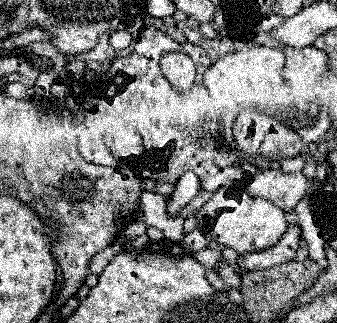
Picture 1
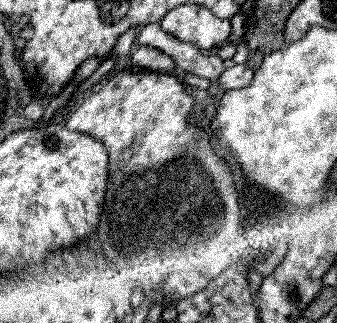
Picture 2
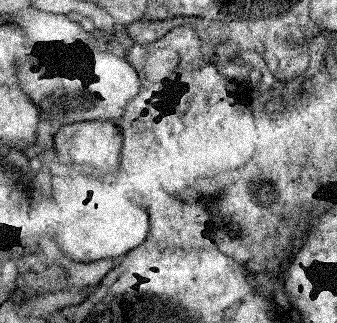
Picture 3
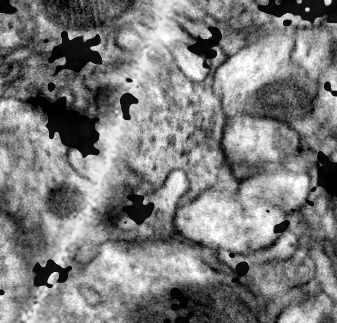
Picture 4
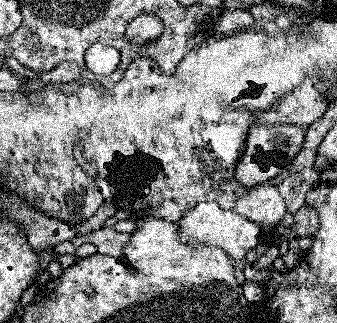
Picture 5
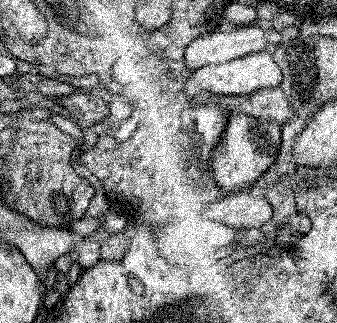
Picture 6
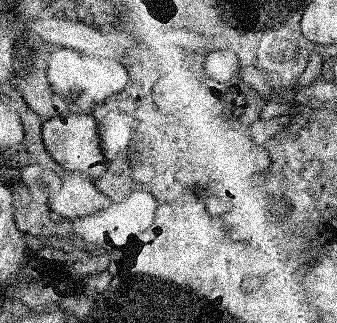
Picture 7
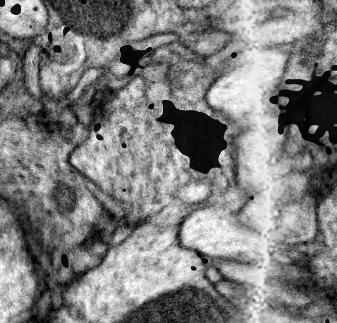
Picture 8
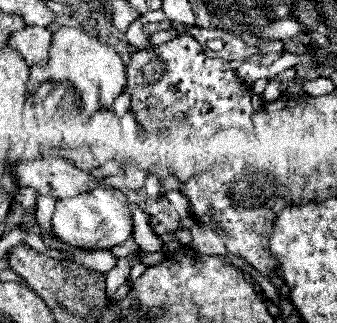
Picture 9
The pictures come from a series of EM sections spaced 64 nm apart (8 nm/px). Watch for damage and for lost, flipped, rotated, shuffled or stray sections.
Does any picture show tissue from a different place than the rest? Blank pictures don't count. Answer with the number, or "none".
2

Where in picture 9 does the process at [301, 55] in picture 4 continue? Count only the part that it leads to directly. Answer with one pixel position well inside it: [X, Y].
[33, 44]

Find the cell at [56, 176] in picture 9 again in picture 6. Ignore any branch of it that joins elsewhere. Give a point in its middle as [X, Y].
[241, 213]

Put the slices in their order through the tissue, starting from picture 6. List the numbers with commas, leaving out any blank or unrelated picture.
6, 5, 7, 8, 3, 4, 1, 9

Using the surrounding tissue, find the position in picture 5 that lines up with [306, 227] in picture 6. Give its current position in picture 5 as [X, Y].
[315, 227]

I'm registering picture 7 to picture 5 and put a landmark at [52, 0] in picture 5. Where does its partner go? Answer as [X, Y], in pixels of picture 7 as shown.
[270, 6]

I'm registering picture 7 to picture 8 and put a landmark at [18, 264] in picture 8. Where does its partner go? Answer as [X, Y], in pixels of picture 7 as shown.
[324, 266]

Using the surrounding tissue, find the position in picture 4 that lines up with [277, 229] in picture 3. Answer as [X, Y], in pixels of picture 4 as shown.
[43, 238]

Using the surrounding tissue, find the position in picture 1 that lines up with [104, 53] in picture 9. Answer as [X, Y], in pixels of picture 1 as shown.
[234, 59]

